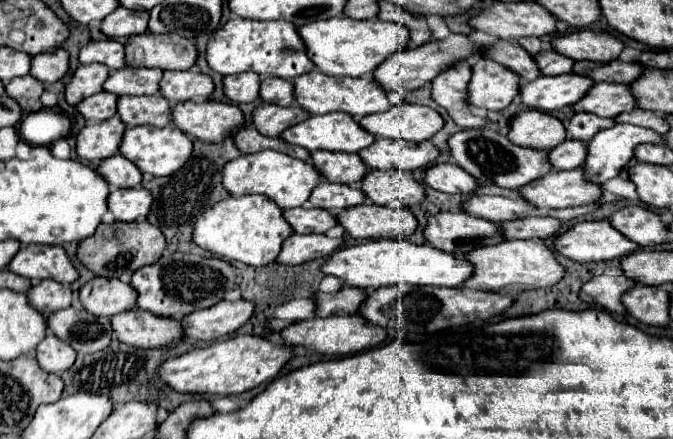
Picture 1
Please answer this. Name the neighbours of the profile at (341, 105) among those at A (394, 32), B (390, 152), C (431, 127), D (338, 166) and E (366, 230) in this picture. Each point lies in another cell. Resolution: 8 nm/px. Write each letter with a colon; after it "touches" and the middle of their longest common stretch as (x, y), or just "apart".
A: touches (340, 76)
B: apart
C: touches (374, 113)
D: apart
E: apart

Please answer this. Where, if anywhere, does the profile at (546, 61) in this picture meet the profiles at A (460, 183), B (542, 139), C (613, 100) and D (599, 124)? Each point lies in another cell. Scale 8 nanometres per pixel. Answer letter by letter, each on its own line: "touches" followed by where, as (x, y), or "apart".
A: apart
B: apart
C: apart
D: apart

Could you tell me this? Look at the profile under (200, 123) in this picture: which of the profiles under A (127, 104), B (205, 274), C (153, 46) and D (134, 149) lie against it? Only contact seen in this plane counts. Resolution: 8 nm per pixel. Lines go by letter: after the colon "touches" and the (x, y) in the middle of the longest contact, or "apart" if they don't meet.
A: touches (170, 114)
B: apart
C: apart
D: touches (182, 131)

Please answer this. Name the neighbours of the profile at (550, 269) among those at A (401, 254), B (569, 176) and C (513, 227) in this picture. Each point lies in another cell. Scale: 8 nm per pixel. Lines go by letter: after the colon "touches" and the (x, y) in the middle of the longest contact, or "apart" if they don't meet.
A: touches (472, 271)
B: apart
C: touches (523, 239)

